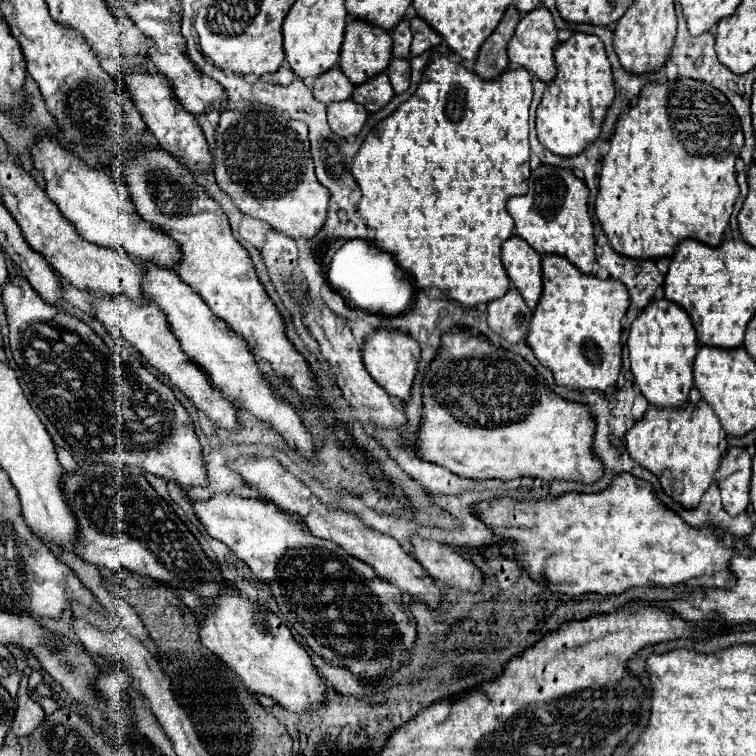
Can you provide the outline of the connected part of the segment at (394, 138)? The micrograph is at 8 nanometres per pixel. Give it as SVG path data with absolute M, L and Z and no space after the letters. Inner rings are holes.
M433 54L431 64L425 68L421 84L417 92L403 102L391 116L387 116L383 122L379 122L369 136L365 138L361 150L357 152L351 174L357 180L363 198L359 202L359 212L365 218L367 226L375 230L375 244L391 254L395 262L405 270L405 274L413 280L417 288L439 288L449 300L459 302L463 308L475 308L477 304L489 304L491 300L503 296L509 290L509 278L501 264L501 244L513 236L513 218L509 216L505 204L511 196L523 196L529 190L529 104L531 104L533 88L531 88L531 76L527 70L507 70L499 80L483 80L475 72L469 72L461 64L451 62L449 58L441 54Z

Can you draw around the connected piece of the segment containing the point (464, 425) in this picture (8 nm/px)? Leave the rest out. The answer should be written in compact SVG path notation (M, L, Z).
M457 330L443 336L433 362L425 368L421 426L411 448L419 458L441 464L453 474L471 480L515 480L529 476L545 482L579 480L591 484L603 476L603 466L591 456L591 432L595 432L595 424L591 424L585 404L557 396L519 354Z

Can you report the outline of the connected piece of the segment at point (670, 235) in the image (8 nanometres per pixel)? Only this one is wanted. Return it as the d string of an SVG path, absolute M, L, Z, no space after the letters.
M675 80L675 82L653 82L647 84L639 96L639 104L635 108L629 108L615 126L615 134L611 138L611 150L609 154L603 158L601 164L601 176L599 176L599 196L595 200L595 212L597 218L603 226L603 232L607 234L613 250L617 254L623 254L627 258L635 258L635 260L659 260L659 258L669 258L673 256L677 244L685 238L693 238L697 242L703 242L711 248L719 246L725 234L725 228L729 224L731 218L731 210L733 204L739 196L739 184L735 180L735 160L739 158L739 152L743 148L743 132L741 132L741 122L737 112L733 110L731 102L727 100L727 96L723 96L723 92L711 88L711 84L703 84L699 80Z

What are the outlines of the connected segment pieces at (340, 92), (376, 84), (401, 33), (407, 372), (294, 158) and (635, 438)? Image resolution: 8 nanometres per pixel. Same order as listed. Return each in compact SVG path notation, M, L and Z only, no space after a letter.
M331 68L331 72L315 78L313 96L323 104L349 100L351 92L353 92L353 84L347 80L347 76L343 76L339 68Z
M379 74L379 78L375 80L367 80L367 84L355 86L353 92L353 100L357 104L363 104L367 112L379 112L389 104L391 98L393 98L393 88L385 74Z
M403 20L391 34L393 34L393 58L409 60L411 58L411 40L413 40L413 34L409 30L409 20Z
M373 330L363 340L361 352L367 372L379 382L379 386L385 388L385 392L389 392L389 396L393 396L397 402L407 400L419 364L419 344L399 330Z
M265 104L223 110L217 126L213 172L219 188L231 196L243 214L267 222L291 238L313 238L327 216L329 192L315 178L307 124L277 116Z
M699 400L697 404L689 402L687 406L669 412L651 408L645 418L627 432L625 440L631 458L659 478L667 496L683 508L695 508L719 470L719 434L721 422L717 414L711 406L707 406L707 402Z

